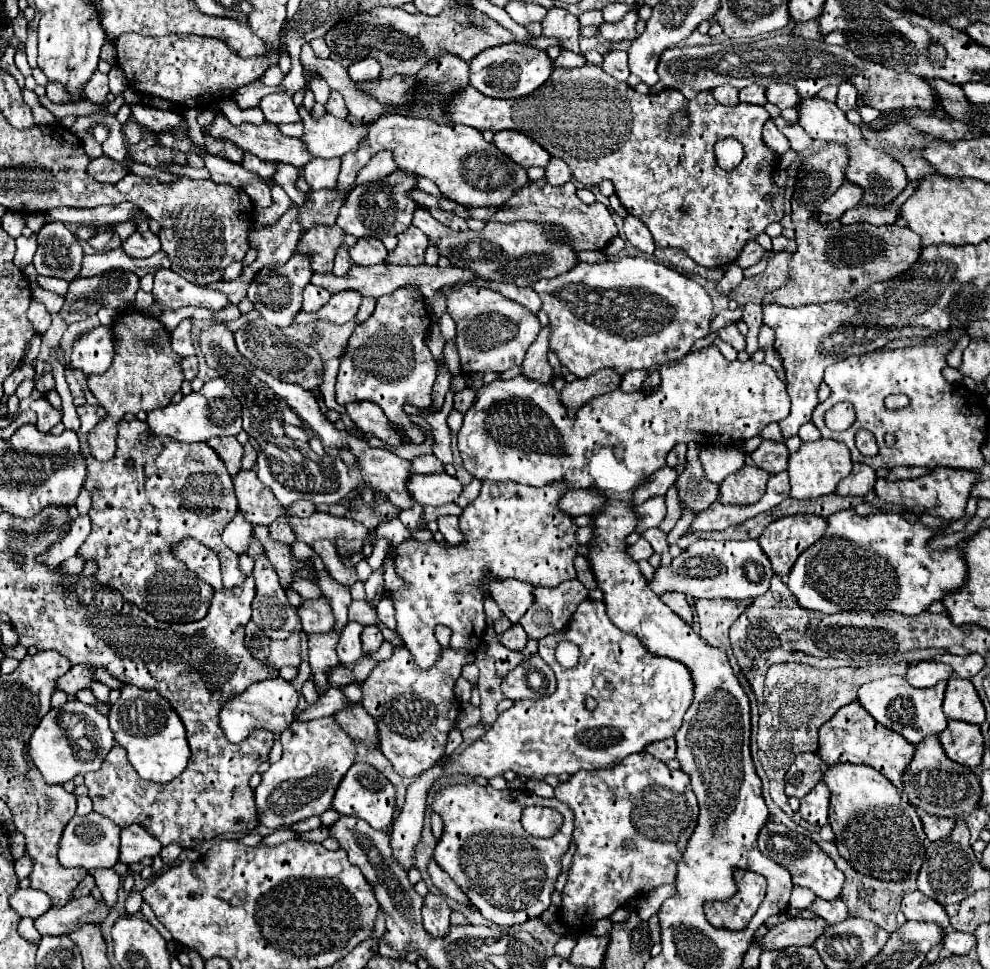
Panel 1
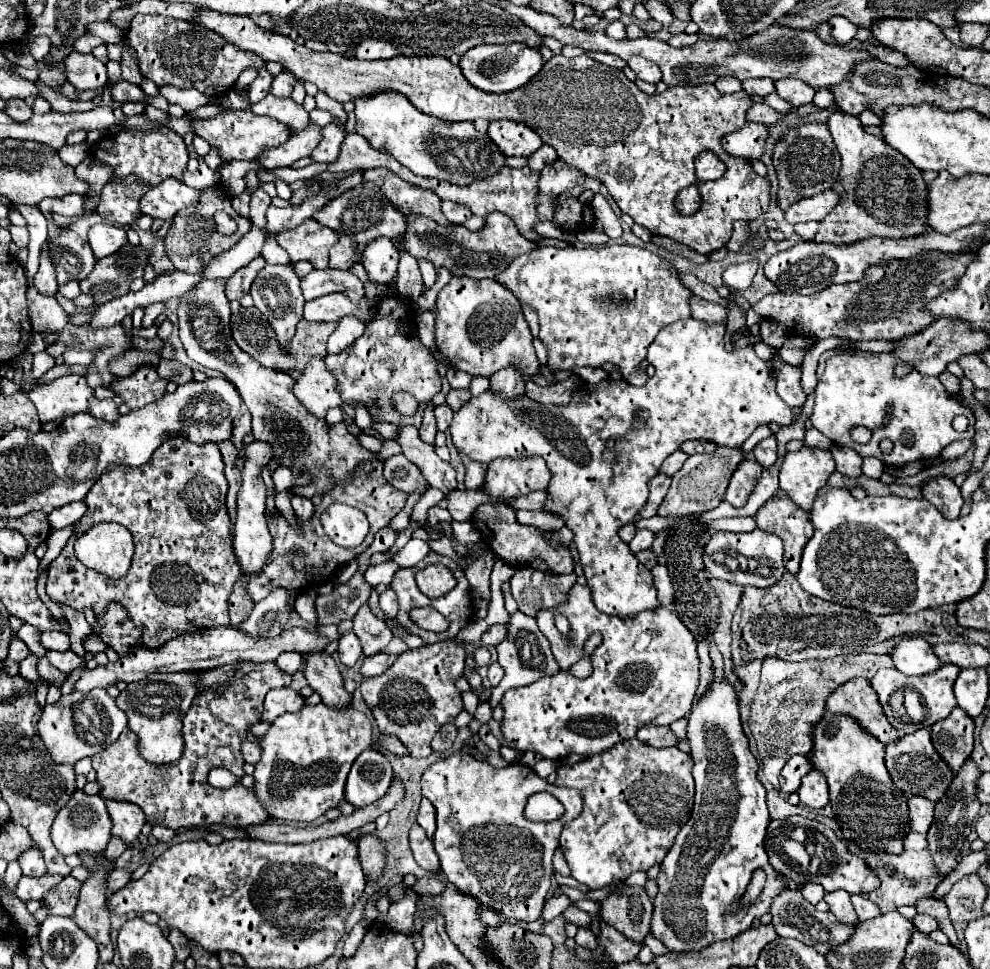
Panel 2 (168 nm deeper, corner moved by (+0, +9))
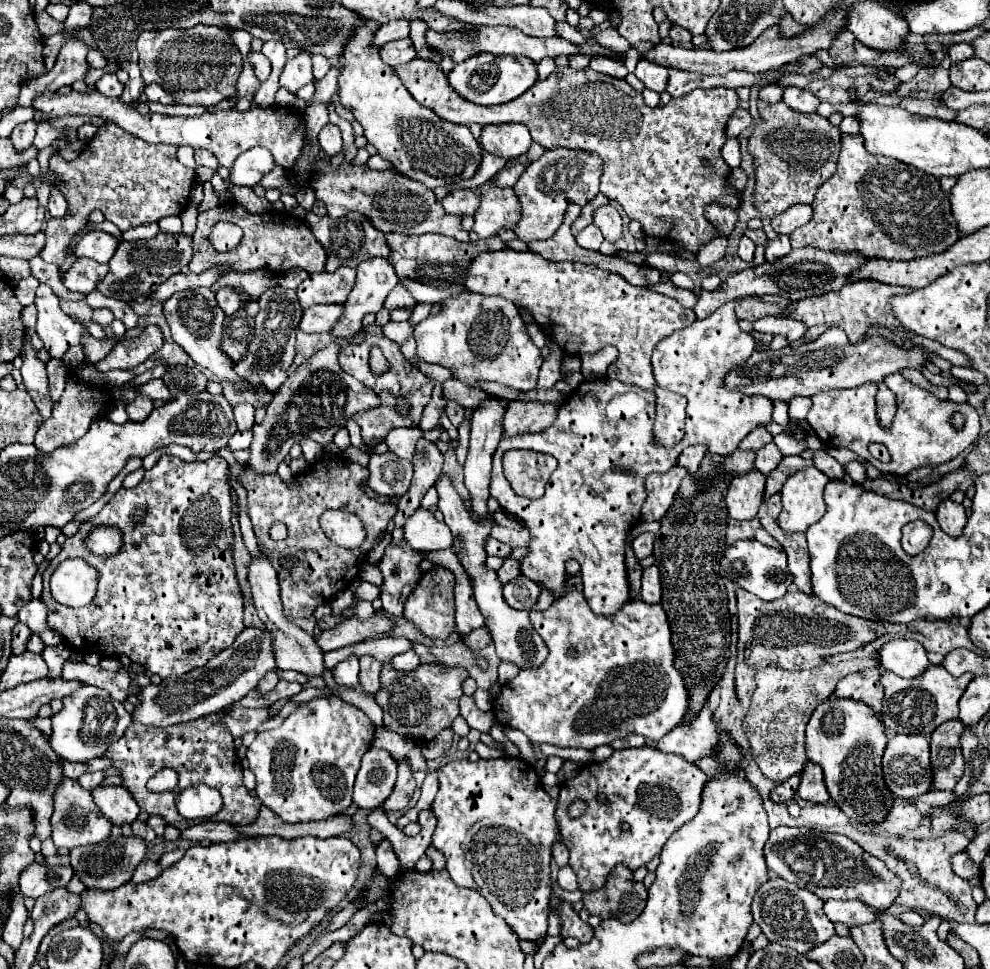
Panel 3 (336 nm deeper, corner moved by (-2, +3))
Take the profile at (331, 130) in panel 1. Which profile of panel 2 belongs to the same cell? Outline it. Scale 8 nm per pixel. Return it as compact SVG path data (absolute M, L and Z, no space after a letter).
M310 122L304 130L294 132L286 144L262 152L256 160L266 168L288 166L304 156L310 156L310 152L318 146L318 140L322 140L322 128Z

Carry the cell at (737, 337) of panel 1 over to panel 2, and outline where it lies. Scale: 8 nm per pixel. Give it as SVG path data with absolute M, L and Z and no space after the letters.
M696 296L696 300L692 300L692 318L700 318L706 322L726 322L728 320L726 310L722 306L706 302L698 296Z

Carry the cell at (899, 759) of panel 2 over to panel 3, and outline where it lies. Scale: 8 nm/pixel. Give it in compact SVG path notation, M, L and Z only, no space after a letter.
M896 734L894 738L888 740L884 760L882 760L882 770L884 770L884 782L888 790L894 796L902 798L916 798L932 788L932 768L930 768L930 746L928 738L918 734L918 736L906 736L906 734Z

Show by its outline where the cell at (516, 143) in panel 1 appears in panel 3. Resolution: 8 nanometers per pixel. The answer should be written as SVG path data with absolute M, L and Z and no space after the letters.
M492 124L482 128L480 144L486 152L510 160L526 154L532 136L524 124Z

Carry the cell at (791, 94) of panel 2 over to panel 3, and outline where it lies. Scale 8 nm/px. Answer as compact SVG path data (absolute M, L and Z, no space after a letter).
M786 88L784 98L782 98L792 110L796 112L816 112L820 100L816 100L810 92L800 90L800 88Z

